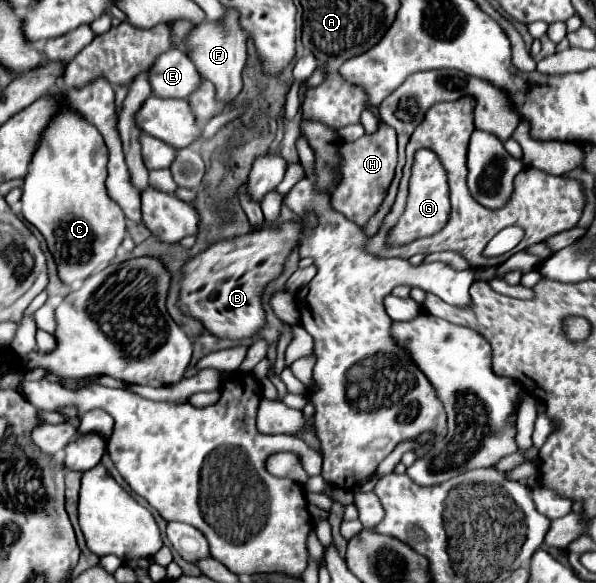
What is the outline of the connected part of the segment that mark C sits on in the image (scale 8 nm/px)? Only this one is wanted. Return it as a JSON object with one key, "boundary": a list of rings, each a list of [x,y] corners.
{"boundary":[[[61,106],[59,112],[49,120],[43,130],[37,150],[31,156],[29,172],[25,180],[25,198],[21,196],[23,216],[31,222],[47,240],[47,248],[55,258],[59,280],[67,286],[79,286],[89,274],[105,268],[116,256],[117,249],[127,232],[127,219],[116,202],[107,194],[107,160],[109,148],[103,142],[103,136],[93,124],[89,124],[77,110]]]}

